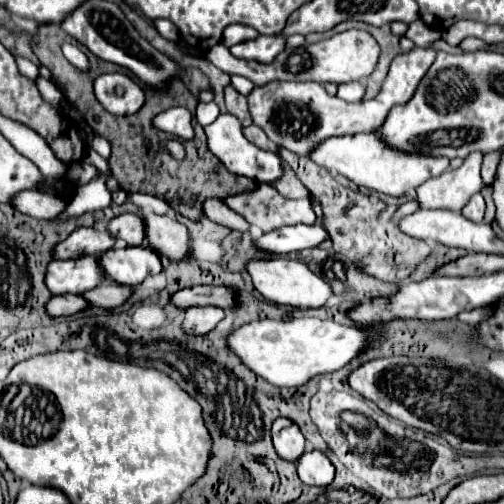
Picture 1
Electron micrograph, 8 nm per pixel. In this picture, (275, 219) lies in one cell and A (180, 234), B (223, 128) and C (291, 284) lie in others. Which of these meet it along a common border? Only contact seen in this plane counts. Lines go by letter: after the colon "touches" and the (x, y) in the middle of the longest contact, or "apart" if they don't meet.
A: apart
B: touches (265, 183)
C: apart

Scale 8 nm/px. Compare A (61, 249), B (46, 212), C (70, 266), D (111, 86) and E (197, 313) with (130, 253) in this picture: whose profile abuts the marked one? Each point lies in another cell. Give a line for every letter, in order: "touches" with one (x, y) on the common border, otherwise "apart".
A: touches (109, 249)
B: apart
C: touches (103, 267)
D: apart
E: apart

